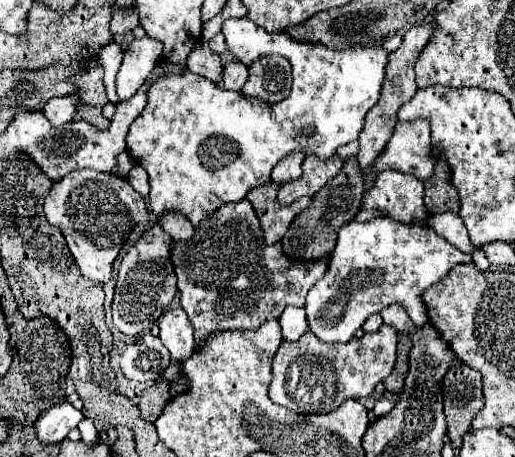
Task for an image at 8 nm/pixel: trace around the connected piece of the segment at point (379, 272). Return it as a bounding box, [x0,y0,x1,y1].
[305,218,471,342]

